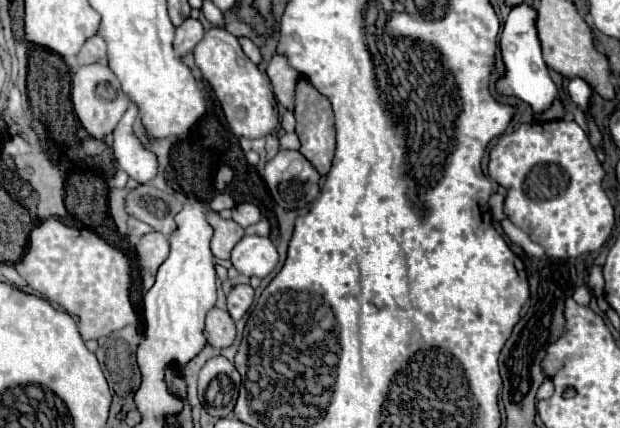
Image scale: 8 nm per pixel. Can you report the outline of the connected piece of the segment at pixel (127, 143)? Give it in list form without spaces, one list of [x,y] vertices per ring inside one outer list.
[[[129,105],[117,127],[113,129],[113,155],[117,165],[137,183],[149,183],[157,175],[157,157],[133,133],[133,123],[139,117],[139,107]]]

